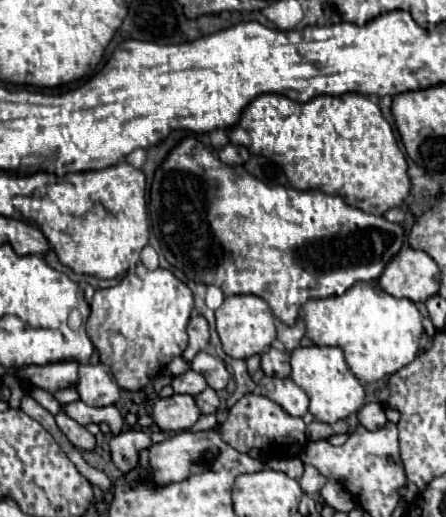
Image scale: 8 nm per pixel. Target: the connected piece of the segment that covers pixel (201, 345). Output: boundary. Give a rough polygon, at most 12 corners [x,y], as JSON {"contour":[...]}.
{"contour":[[203,315],[189,321],[189,345],[185,359],[209,345],[209,325]]}

